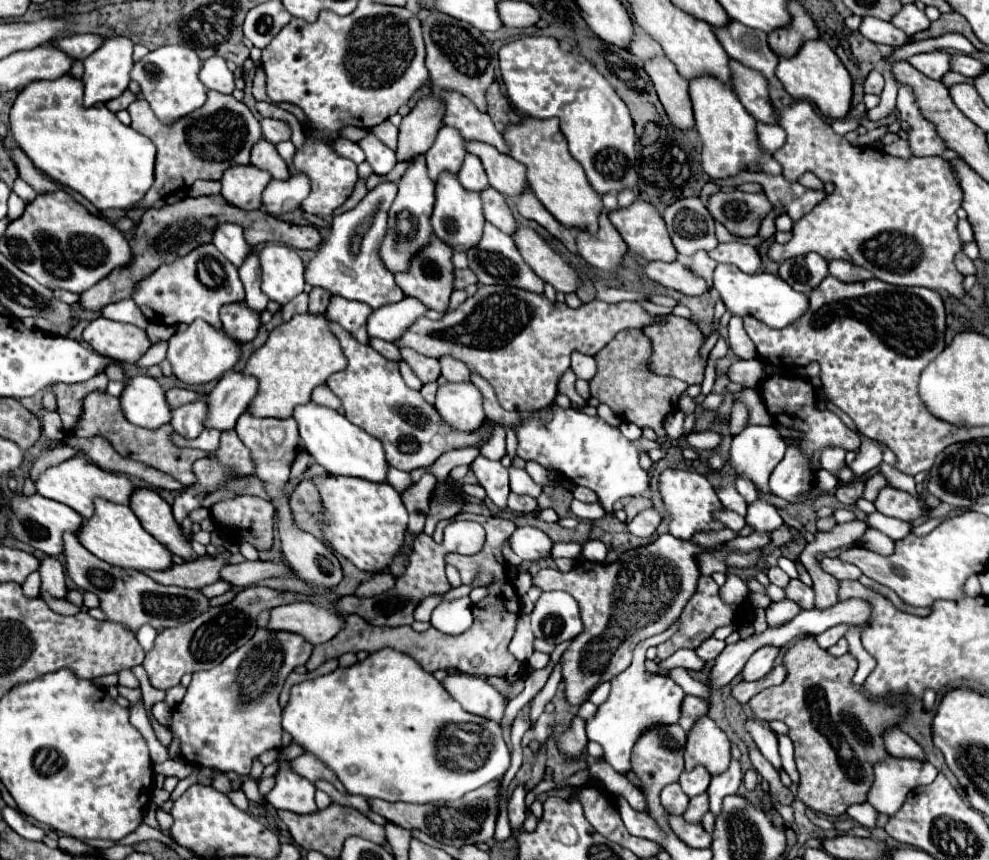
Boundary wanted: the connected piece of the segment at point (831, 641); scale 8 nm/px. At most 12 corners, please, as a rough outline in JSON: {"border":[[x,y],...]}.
{"border":[[832,626],[816,636],[820,648],[834,646],[848,626]]}

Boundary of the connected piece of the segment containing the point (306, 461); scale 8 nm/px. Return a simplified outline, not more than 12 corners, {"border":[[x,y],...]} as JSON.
{"border":[[306,453],[298,457],[290,472],[290,481],[294,482],[310,465],[310,456]]}

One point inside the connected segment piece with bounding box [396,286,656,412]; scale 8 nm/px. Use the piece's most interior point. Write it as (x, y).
(521, 342)

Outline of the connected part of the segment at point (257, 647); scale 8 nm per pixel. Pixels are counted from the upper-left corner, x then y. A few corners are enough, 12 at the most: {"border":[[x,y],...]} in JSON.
{"border":[[258,628],[192,674],[188,764],[250,774],[282,748],[280,690],[314,644]]}

